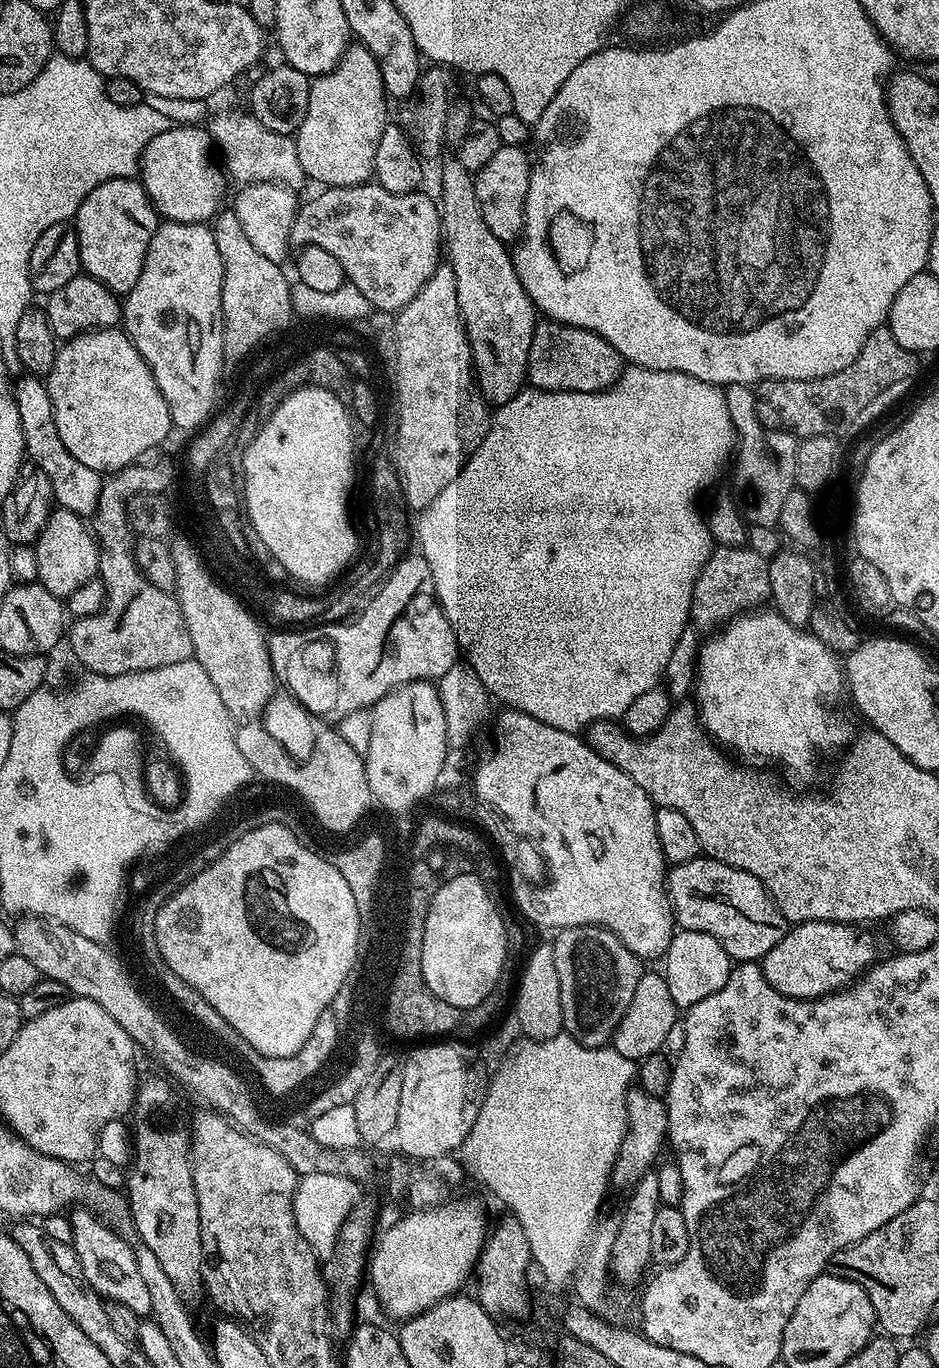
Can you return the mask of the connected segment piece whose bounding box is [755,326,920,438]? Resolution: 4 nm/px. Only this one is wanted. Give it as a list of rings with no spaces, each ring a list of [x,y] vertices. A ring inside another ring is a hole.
[[[887,326],[873,330],[858,358],[842,370],[817,380],[761,380],[755,385],[758,418],[767,429],[786,431],[797,438],[845,438],[872,424],[895,400],[912,388],[920,372],[917,353],[898,343]]]

